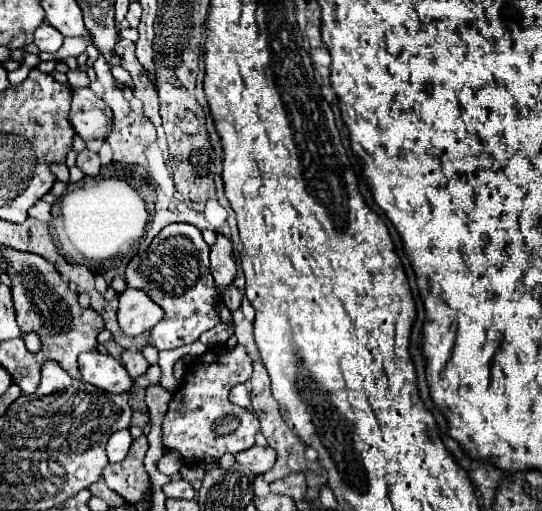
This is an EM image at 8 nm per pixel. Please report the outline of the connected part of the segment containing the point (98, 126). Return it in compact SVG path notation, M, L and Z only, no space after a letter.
M75 88L69 122L85 142L105 140L107 132L111 132L113 114L91 88Z

